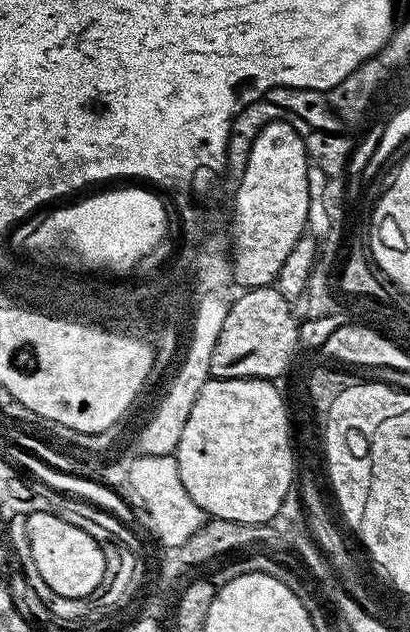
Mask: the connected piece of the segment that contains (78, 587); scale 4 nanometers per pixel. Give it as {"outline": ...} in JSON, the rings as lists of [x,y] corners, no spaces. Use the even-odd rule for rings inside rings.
{"outline":[[[35,510],[27,516],[27,538],[31,548],[30,567],[41,574],[48,593],[65,598],[81,598],[98,592],[105,574],[105,554],[104,545],[95,541],[92,533],[65,521],[52,510]]]}

